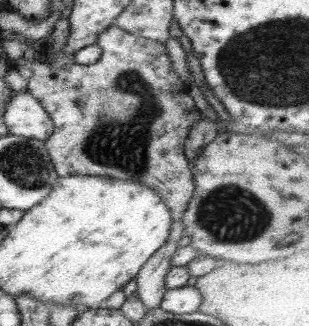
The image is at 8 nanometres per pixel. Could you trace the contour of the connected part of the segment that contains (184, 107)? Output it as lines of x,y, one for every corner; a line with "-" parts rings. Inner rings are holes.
114,24
109,25
104,31
101,31
94,42
100,48
100,55
98,59
86,66
67,66
61,68
55,68
48,63
35,62
34,60
30,63
27,62
27,66
31,69
31,76
26,80
27,86
26,91
41,105
41,108
45,110
48,117
53,123
53,132
50,132
49,138
44,140
45,150
48,152
49,160
51,160
54,172
57,177
63,176
99,176
108,177
115,180
128,181
129,183
137,183
147,187
147,189
153,190
153,193
157,193
157,196
161,197
163,204
169,211
171,217
171,228
169,228
169,236
166,241
149,257
143,266
139,269
139,272
135,276
136,289
135,296
141,300
141,304
145,305
148,310
157,308
161,304
163,294
165,294
165,277
171,266
170,258
173,256
173,252
177,250
177,241
183,235
183,228
181,228
181,217
182,212
186,209
191,195
193,195
193,180
190,172
189,162
183,155
183,147
187,135
190,133
191,127
200,119
200,113
196,109
193,100
189,97
188,87
185,83
181,82
177,75
173,72
166,48
160,42
153,40
147,40
140,36
129,34
128,32
122,31
117,28

